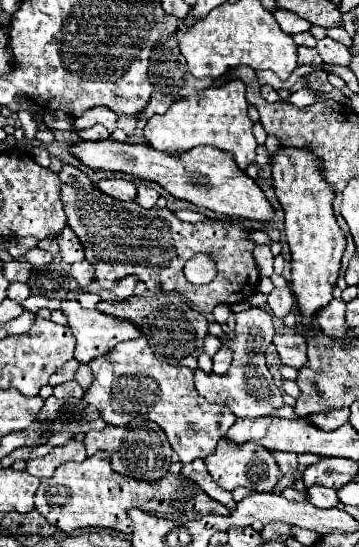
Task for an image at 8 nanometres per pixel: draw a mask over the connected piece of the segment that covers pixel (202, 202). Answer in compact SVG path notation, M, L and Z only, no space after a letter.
M107 138L99 142L85 142L85 140L75 142L69 146L69 152L91 170L123 172L131 178L157 182L171 196L179 200L187 200L199 208L207 208L225 216L259 220L259 222L269 222L275 216L275 210L267 202L261 188L243 170L237 168L233 156L215 150L211 146L195 146L195 150L187 150L187 154L167 154L155 150L147 142L127 144Z

